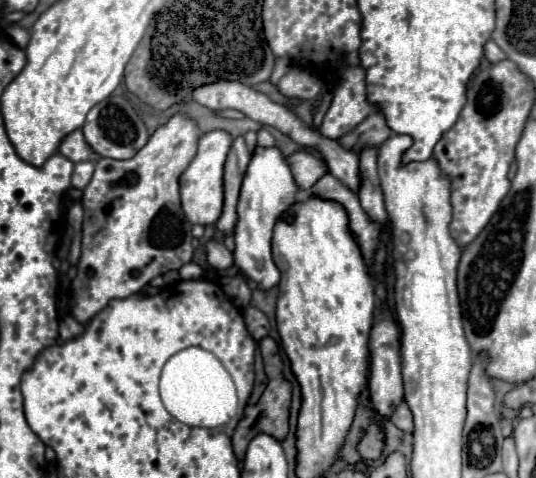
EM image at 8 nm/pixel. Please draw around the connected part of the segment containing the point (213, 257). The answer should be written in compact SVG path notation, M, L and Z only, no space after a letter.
M217 239L205 241L207 249L207 261L213 269L229 269L233 265L233 253Z

